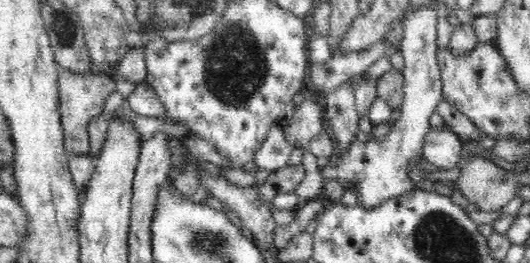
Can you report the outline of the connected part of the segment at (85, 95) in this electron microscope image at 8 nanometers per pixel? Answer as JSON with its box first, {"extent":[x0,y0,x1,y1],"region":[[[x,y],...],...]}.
{"extent":[58,68,117,156],"region":[[[61,68],[58,74],[58,102],[66,156],[89,151],[88,123],[104,110],[105,100],[117,90],[117,82],[102,73],[78,74]]]}

